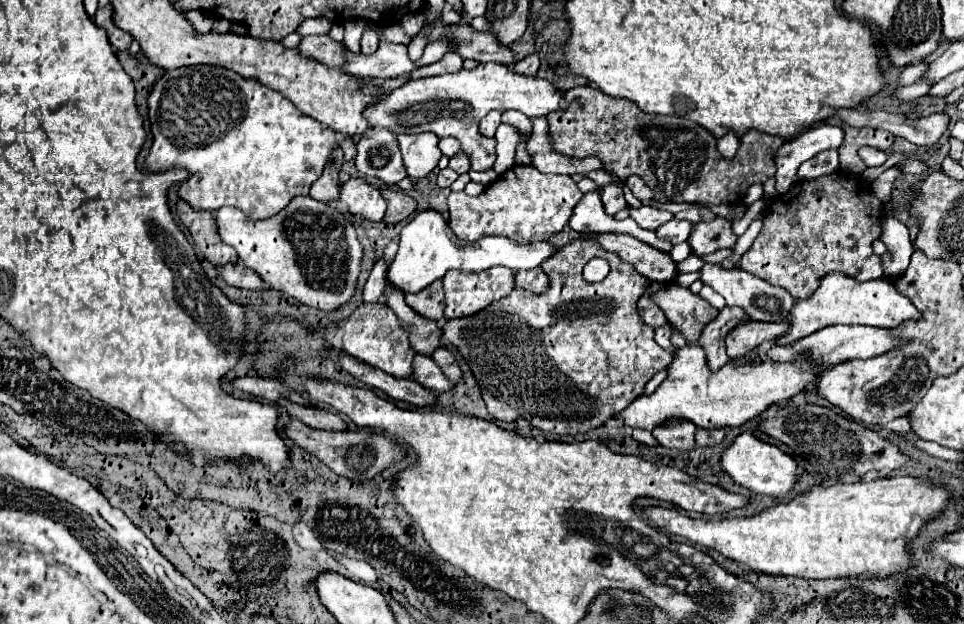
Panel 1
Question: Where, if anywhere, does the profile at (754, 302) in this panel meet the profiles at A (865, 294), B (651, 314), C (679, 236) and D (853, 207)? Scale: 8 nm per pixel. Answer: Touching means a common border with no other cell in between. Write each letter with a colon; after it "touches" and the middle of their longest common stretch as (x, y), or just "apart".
A: touches (789, 310)
B: apart
C: apart
D: touches (767, 281)

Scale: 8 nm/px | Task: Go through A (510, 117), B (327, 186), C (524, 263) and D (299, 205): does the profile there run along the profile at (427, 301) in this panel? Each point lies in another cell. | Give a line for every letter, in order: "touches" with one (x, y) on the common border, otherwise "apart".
A: apart
B: apart
C: touches (423, 288)
D: apart

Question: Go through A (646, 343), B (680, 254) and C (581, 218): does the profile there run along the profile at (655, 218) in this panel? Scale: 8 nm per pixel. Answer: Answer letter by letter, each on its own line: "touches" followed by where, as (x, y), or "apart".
A: apart
B: apart
C: touches (640, 226)

